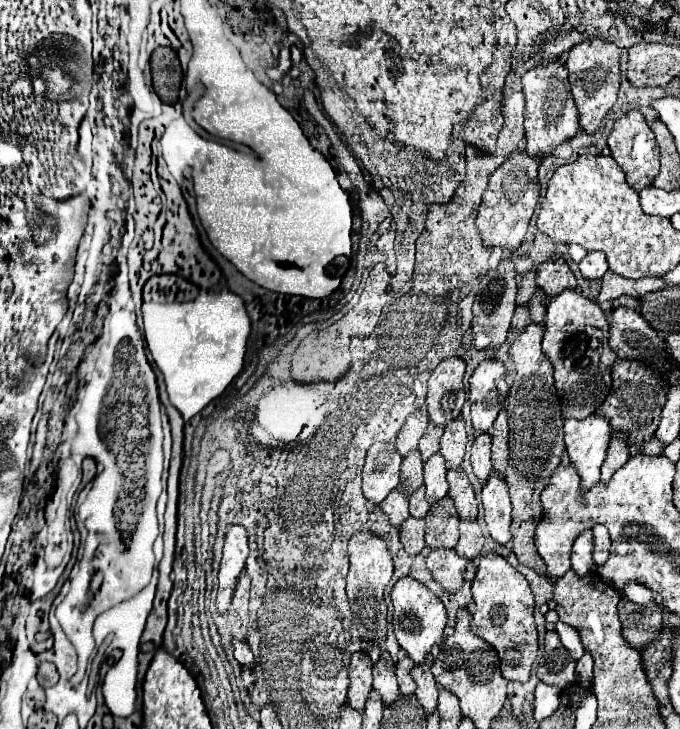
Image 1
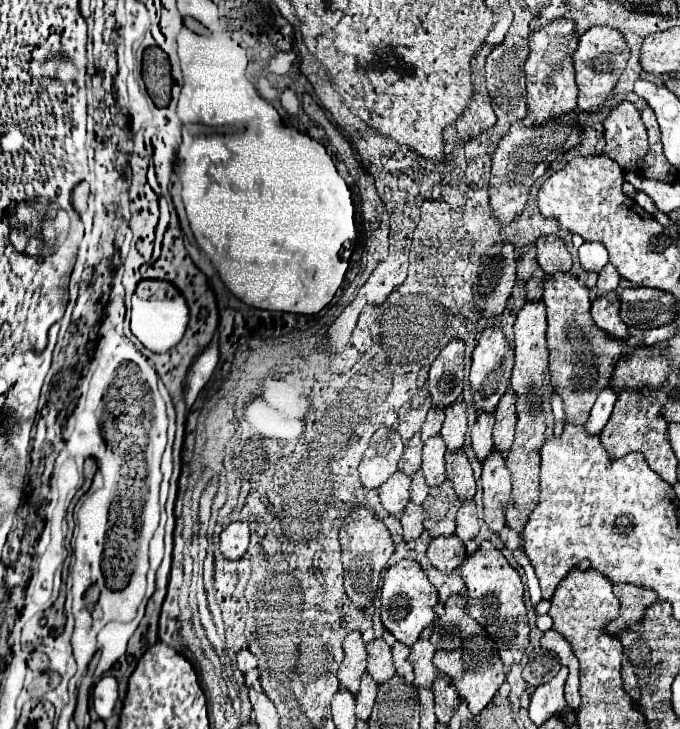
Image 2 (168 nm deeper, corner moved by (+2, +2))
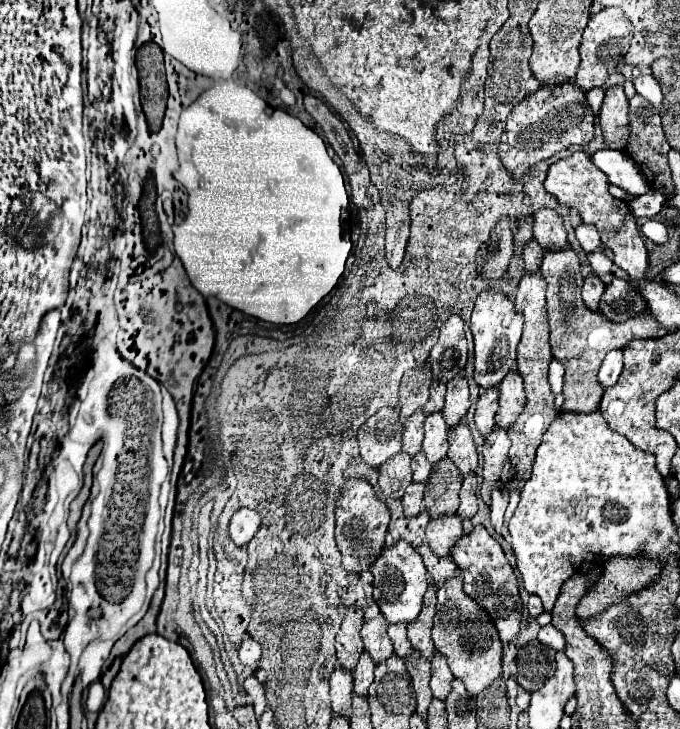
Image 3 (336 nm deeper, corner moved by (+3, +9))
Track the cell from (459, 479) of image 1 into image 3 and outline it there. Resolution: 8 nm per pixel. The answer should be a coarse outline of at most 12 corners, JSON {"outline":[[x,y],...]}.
{"outline":[[465,421],[449,429],[449,459],[463,475],[477,471]]}

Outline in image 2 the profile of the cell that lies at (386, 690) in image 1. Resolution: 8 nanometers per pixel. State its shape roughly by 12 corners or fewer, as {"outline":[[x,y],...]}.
{"outline":[[382,638],[366,646],[368,672],[378,684],[396,674],[390,646]]}

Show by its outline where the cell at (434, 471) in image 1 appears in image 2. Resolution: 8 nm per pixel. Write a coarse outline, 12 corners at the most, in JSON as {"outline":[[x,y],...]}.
{"outline":[[440,436],[424,442],[422,472],[428,486],[444,482],[446,444]]}

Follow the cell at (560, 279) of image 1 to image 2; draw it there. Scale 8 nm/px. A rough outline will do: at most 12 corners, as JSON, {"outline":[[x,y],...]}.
{"outline":[[560,236],[536,240],[546,274],[570,272],[572,256]]}

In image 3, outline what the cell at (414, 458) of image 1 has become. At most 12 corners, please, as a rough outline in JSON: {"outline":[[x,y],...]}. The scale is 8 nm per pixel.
{"outline":[[415,411],[403,429],[403,451],[415,457],[423,441],[423,411]]}

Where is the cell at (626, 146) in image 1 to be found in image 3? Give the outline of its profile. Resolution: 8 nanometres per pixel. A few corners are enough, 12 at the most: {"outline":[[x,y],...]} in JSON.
{"outline":[[605,91],[599,123],[607,147],[625,151],[631,139],[629,99]]}

